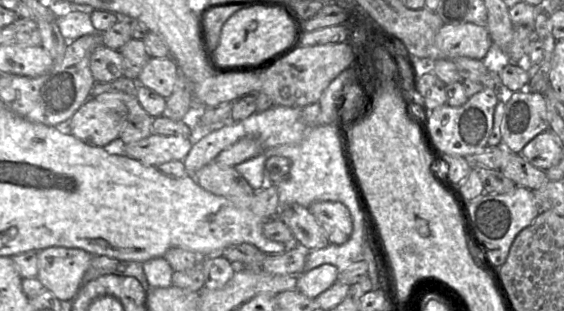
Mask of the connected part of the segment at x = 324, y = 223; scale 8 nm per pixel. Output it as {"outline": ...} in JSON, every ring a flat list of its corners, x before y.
{"outline":[[319,201,306,207,325,231,333,245,346,243,353,230,350,211,340,202]]}

